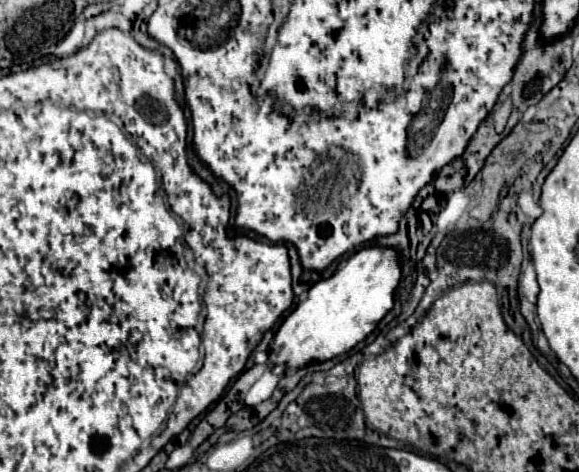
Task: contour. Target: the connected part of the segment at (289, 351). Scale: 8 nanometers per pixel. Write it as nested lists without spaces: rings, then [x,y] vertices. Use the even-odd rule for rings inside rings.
[[[365,246],[341,262],[337,270],[307,292],[307,300],[285,318],[271,348],[277,350],[275,364],[301,368],[315,360],[331,360],[349,352],[365,340],[381,318],[393,308],[395,288],[401,280],[401,254],[391,246]]]

